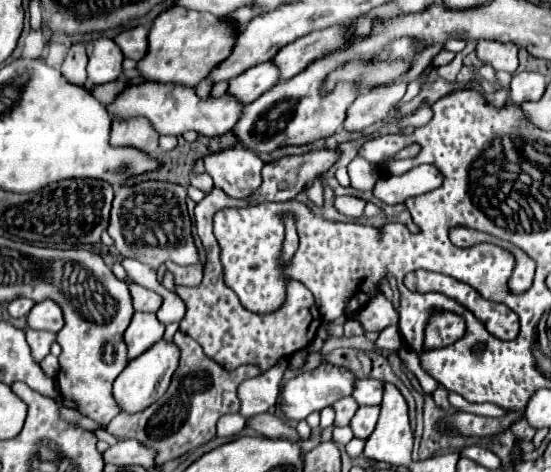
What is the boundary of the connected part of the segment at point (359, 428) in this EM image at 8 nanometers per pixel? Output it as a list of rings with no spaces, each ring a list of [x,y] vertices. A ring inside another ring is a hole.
[[[360,406],[358,412],[354,414],[350,428],[354,432],[356,438],[368,438],[378,422],[378,414],[380,414],[380,406]]]

